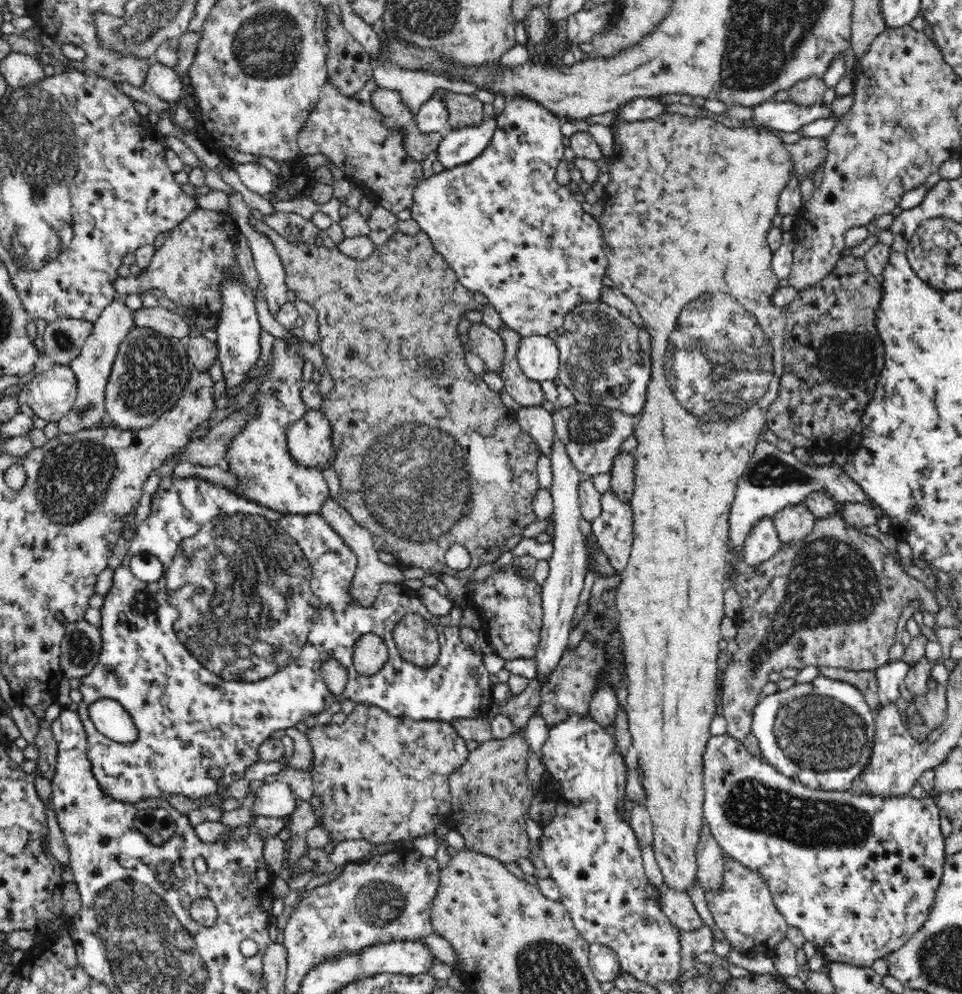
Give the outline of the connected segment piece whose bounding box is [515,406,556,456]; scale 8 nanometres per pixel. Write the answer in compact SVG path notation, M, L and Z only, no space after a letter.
M540 406L520 407L516 412L520 426L538 443L541 453L550 455L555 428L552 412Z

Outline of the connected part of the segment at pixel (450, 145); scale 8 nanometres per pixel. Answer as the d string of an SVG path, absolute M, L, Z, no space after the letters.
M485 118L479 126L449 127L435 149L436 160L451 169L474 160L490 144L497 127L495 118Z

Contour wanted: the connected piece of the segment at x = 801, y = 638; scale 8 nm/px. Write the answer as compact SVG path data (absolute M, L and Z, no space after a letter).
M835 512L829 517L822 517L815 520L814 528L811 528L810 534L799 540L793 545L781 545L778 552L770 559L760 563L757 567L742 566L741 573L737 576L735 590L742 599L742 608L735 617L737 621L736 642L739 644L739 650L733 654L733 658L726 670L724 670L724 678L722 678L722 712L723 717L727 720L727 735L734 737L742 744L746 737L751 733L751 724L753 723L753 710L761 698L762 689L768 684L768 674L770 672L781 672L785 668L795 668L802 670L805 666L825 666L834 668L843 668L848 670L860 671L870 670L872 668L884 666L890 663L889 652L894 642L888 642L888 632L898 632L898 620L902 616L904 606L914 599L920 599L924 610L930 612L938 612L938 602L926 586L916 578L908 575L898 558L890 553L880 539L862 534L862 530L855 528L852 524L848 524L843 515Z

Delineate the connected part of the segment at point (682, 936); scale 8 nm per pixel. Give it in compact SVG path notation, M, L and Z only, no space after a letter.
M703 923L698 930L678 929L681 950L681 971L690 971L696 963L697 954L713 952L713 936L710 926Z

